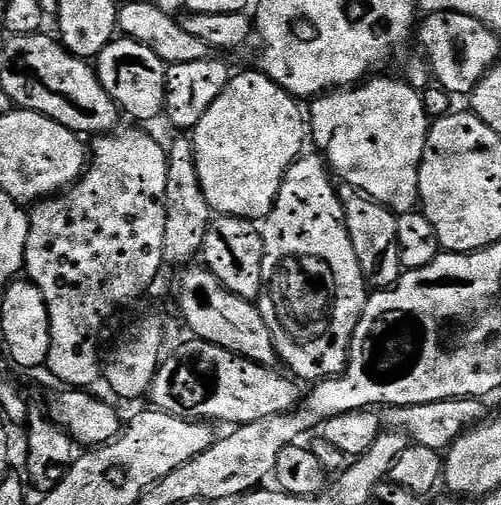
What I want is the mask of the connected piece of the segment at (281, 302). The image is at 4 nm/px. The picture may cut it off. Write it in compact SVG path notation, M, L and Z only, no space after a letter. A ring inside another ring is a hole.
M302 155L287 169L277 200L260 225L260 230L265 247L263 270L267 300L269 296L273 303L276 327L281 327L289 335L276 337L280 363L285 363L298 381L320 382L331 376L340 376L345 371L353 335L371 292L345 225L345 207L341 205L338 185L333 185L334 177L328 163L320 155L312 155Z

